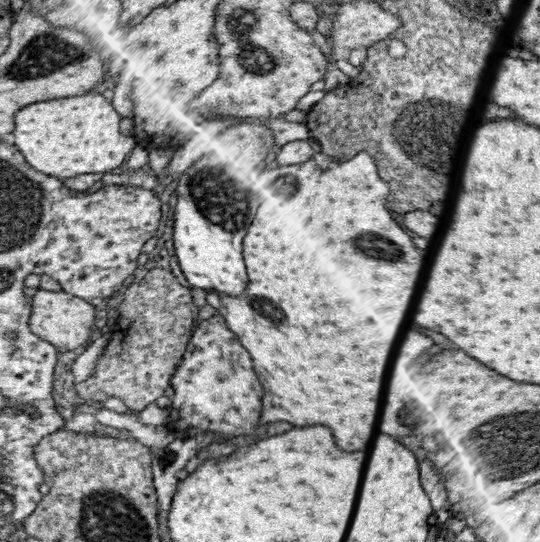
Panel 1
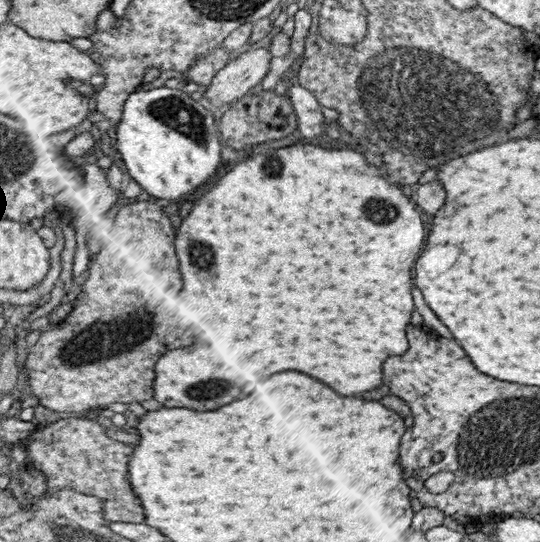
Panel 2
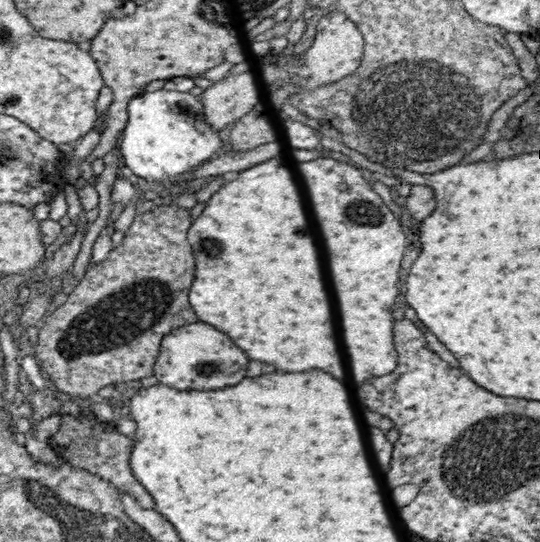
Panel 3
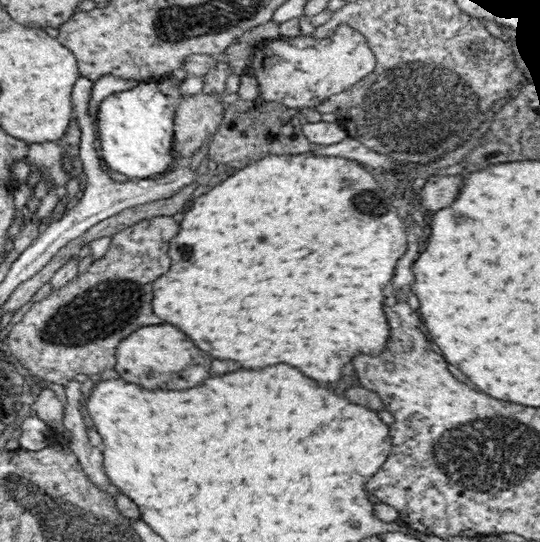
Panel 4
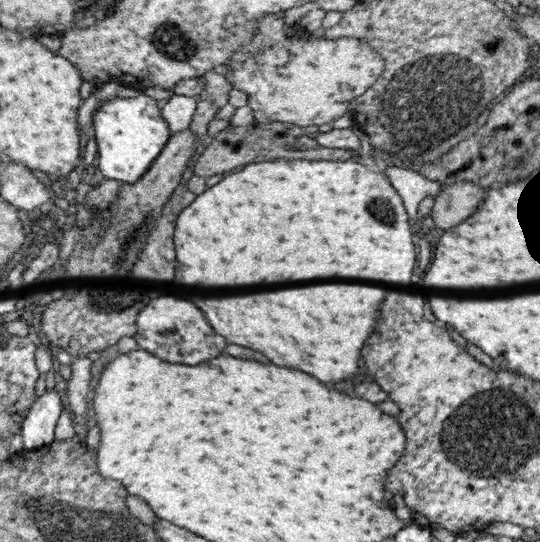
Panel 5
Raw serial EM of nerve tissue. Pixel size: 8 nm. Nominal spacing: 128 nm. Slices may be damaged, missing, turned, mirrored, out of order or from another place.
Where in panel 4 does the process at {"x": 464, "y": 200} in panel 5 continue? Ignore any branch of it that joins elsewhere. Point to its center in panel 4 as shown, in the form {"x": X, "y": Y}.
{"x": 439, "y": 190}

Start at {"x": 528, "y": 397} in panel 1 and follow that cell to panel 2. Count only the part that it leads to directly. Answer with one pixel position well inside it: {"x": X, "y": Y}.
{"x": 500, "y": 438}

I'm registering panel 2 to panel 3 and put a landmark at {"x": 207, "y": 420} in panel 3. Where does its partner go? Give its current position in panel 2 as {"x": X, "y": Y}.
{"x": 203, "y": 436}

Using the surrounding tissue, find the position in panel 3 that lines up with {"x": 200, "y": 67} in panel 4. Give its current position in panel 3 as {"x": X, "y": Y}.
{"x": 223, "y": 63}

